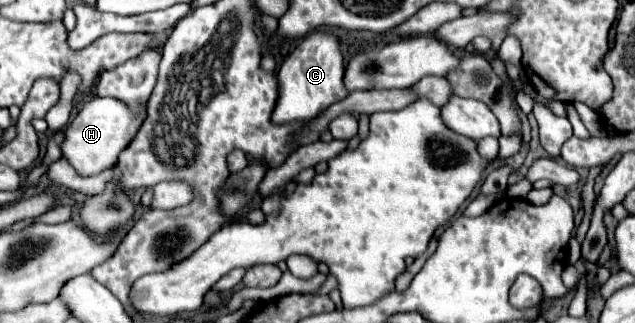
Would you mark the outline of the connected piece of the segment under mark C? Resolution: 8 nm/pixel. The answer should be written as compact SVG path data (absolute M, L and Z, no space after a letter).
M312 31L294 47L278 71L280 79L280 97L274 109L276 123L288 123L294 119L312 119L322 109L330 107L336 101L342 101L348 95L344 85L344 55L340 51L338 37L328 31Z

